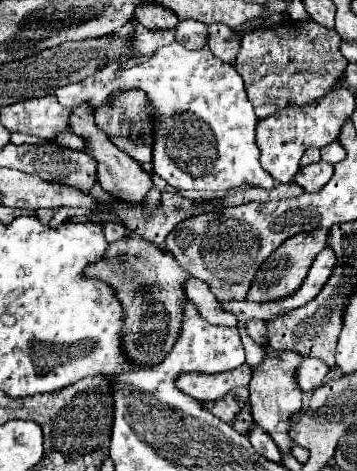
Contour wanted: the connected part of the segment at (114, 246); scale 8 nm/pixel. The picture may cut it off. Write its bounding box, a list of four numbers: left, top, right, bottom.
[87,236,189,366]

